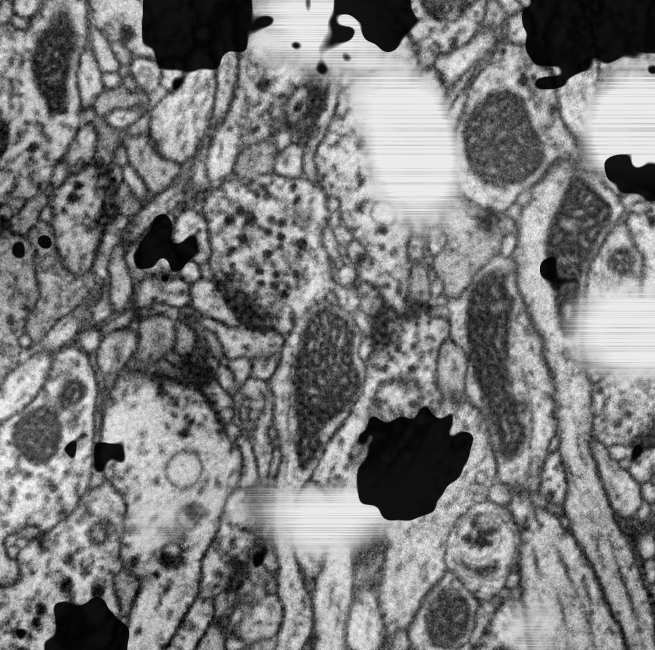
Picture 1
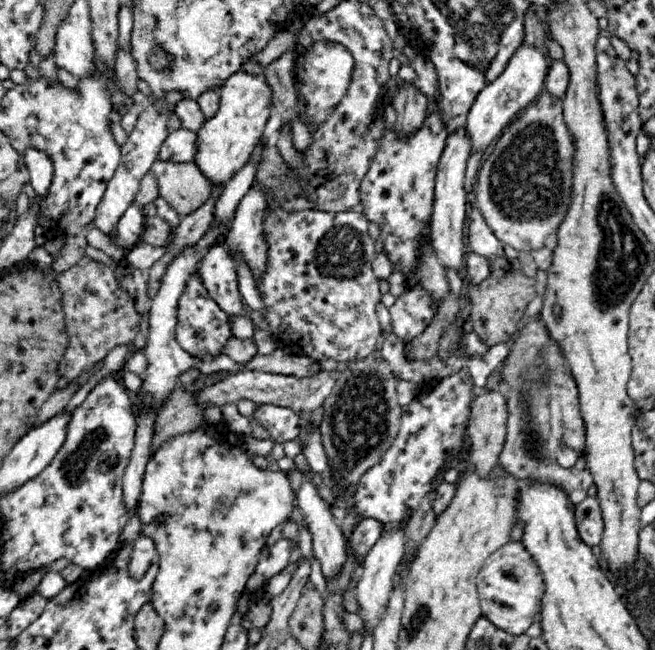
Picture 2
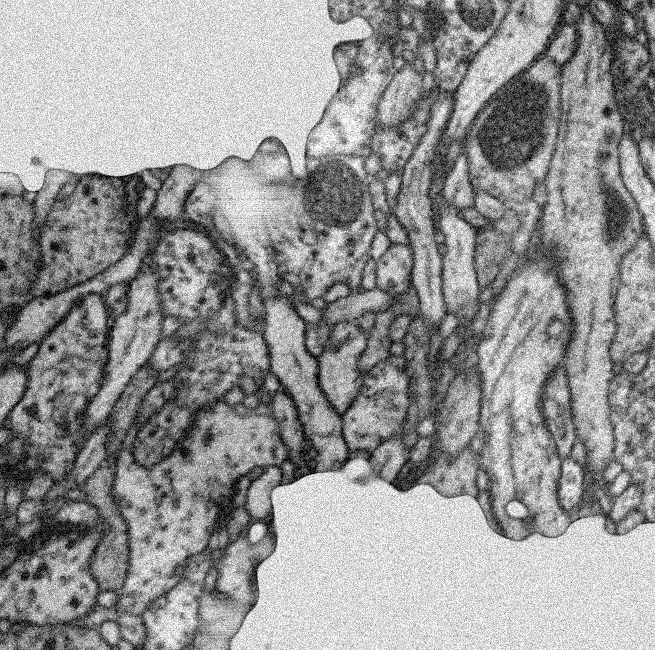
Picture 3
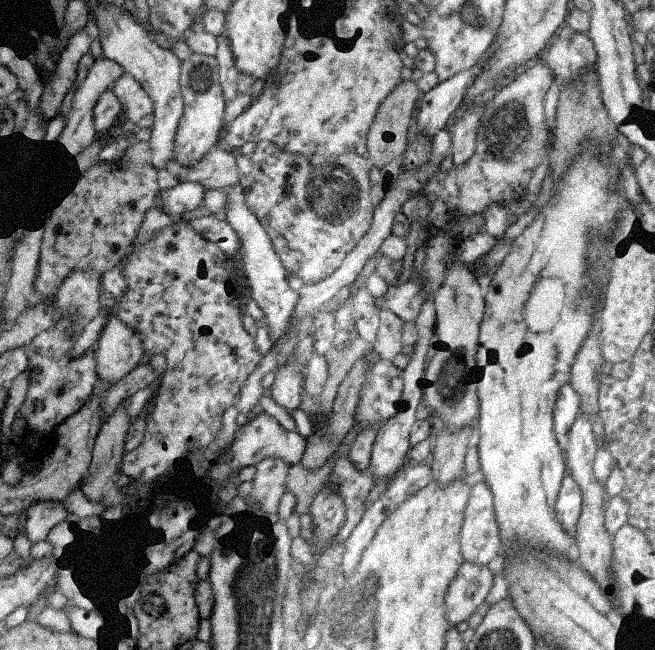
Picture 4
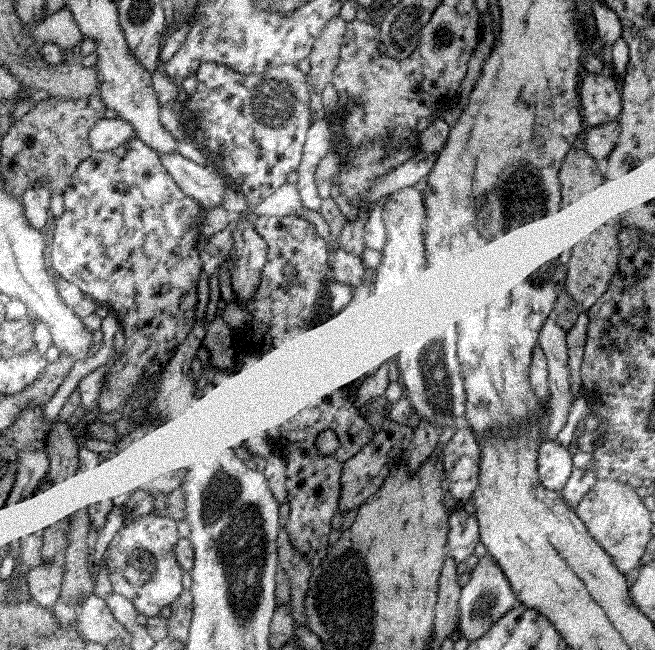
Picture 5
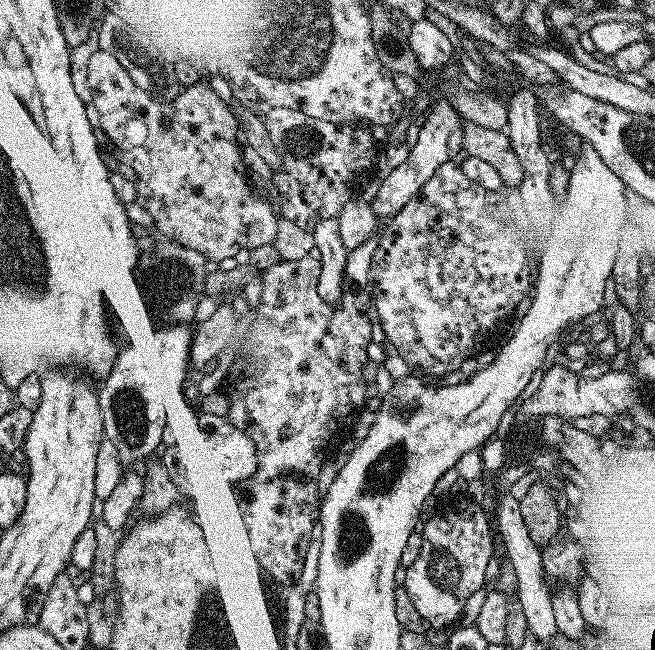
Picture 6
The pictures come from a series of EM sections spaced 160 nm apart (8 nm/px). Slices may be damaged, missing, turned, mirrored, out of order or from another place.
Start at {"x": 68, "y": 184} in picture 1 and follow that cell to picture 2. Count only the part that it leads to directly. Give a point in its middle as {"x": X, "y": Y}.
{"x": 131, "y": 227}

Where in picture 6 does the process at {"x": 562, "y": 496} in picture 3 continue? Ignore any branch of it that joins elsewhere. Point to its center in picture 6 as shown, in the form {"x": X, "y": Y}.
{"x": 9, "y": 493}

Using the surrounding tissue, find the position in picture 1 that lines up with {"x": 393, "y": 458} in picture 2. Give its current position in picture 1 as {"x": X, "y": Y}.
{"x": 359, "y": 418}

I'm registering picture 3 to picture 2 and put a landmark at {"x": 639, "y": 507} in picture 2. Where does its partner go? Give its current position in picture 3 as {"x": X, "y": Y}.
{"x": 615, "y": 468}

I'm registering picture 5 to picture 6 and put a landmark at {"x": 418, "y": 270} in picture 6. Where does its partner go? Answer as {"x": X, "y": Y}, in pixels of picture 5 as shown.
{"x": 158, "y": 235}

